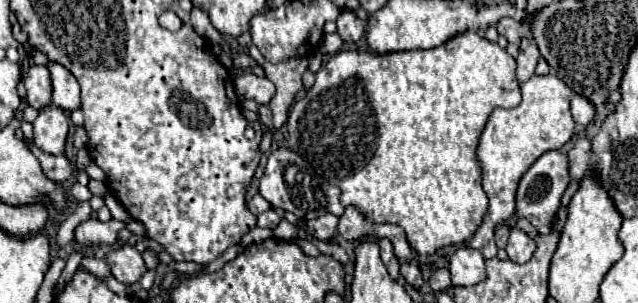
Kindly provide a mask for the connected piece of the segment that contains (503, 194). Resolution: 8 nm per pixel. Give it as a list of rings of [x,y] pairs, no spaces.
[[[532,75],[526,83],[520,85],[522,103],[512,109],[494,109],[478,145],[478,161],[482,167],[482,187],[490,199],[488,213],[484,215],[482,225],[468,241],[468,246],[478,249],[484,259],[497,256],[498,247],[494,239],[496,225],[508,221],[516,209],[516,187],[520,177],[530,169],[530,165],[544,155],[546,151],[560,149],[570,141],[574,133],[574,121],[570,115],[572,91],[556,75]]]

